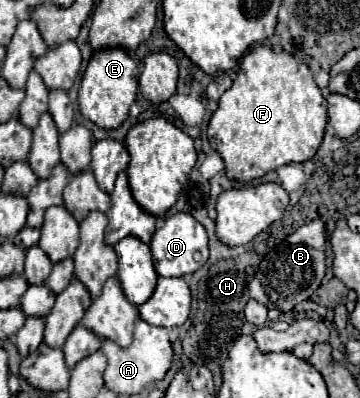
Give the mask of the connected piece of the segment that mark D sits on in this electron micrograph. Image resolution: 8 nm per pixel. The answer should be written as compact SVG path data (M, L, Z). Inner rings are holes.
M176 212L166 218L164 226L158 228L150 242L156 272L160 276L186 276L202 268L208 260L208 234L206 228L188 212Z

